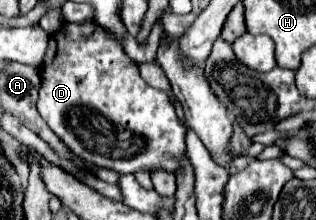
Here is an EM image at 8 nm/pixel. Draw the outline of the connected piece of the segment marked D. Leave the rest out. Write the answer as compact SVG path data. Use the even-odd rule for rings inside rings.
M84 20L84 22L64 22L62 28L50 36L48 48L46 48L42 66L40 66L40 90L38 90L36 108L38 108L40 116L44 118L44 122L52 128L52 132L56 132L56 136L58 136L78 158L82 158L82 160L86 160L88 164L94 164L94 166L98 166L98 168L114 170L114 172L118 172L120 176L124 176L124 174L136 174L136 172L140 172L140 170L146 170L146 172L164 170L164 172L176 174L176 168L180 168L180 164L182 164L184 158L186 158L186 132L188 132L188 128L186 128L184 124L180 124L180 118L176 116L176 110L174 110L170 98L168 98L164 92L160 92L160 90L156 90L156 88L152 88L152 86L148 86L148 84L142 80L140 72L138 72L138 62L132 60L132 58L124 52L122 44L120 44L110 32L106 32L104 28L100 28L100 26L94 24L94 22L88 22L88 20Z

